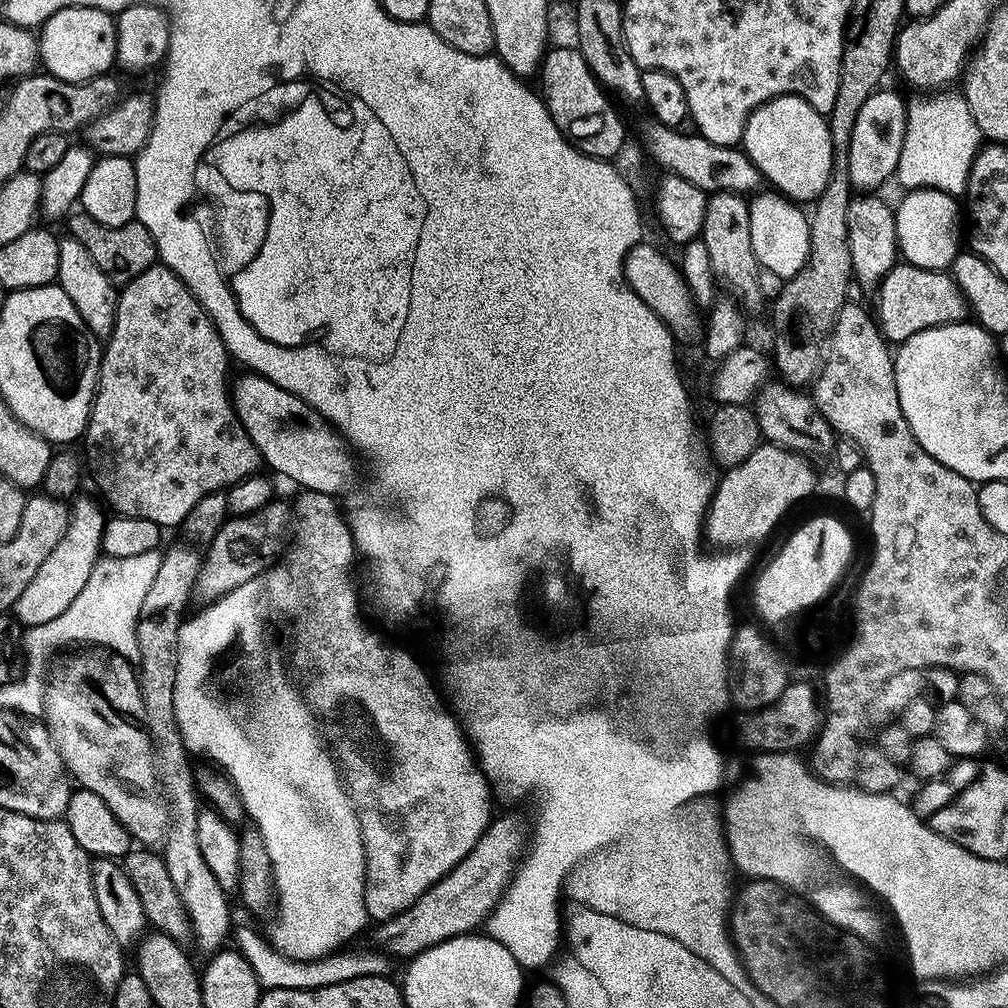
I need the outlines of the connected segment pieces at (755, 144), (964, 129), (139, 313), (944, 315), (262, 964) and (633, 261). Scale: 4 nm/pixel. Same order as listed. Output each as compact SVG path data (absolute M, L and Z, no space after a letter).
M779 96L754 109L744 127L742 148L752 159L752 164L759 170L761 177L767 183L769 180L773 184L769 185L789 200L812 202L823 194L831 174L831 134L825 113L814 110L814 106L810 106L810 102L806 102L801 96Z
M936 90L907 101L906 134L894 173L895 179L900 179L901 189L937 188L953 194L967 189L968 175L982 147L982 137L963 95L952 91L956 90Z
M159 262L152 264L146 270L142 270L142 274L138 274L138 278L134 278L119 289L112 332L106 337L106 343L100 354L100 373L96 375L96 395L92 397L88 426L82 437L85 452L83 455L86 457L87 467L90 469L90 476L96 479L101 494L108 499L107 507L109 509L112 507L113 513L122 516L141 516L160 525L161 529L168 530L175 524L176 527L183 525L186 514L190 514L190 510L194 510L194 506L198 502L202 502L202 498L206 498L206 494L230 489L246 477L255 476L261 471L260 451L254 446L250 434L246 434L232 405L228 364L230 365L228 347L224 345L220 333L216 331L216 323L210 319L208 311L200 307L196 295L164 264Z
M898 262L881 278L874 295L874 319L880 326L880 333L885 340L896 346L922 330L943 324L959 324L967 321L970 316L968 299L954 278L944 270L935 272L907 262Z
M252 928L235 929L235 951L250 962L250 966L256 975L261 989L281 988L282 990L310 990L322 986L334 986L338 982L350 982L350 978L359 976L388 976L389 957L383 951L377 952L344 952L337 950L329 955L322 956L318 960L291 960L288 956L281 955L267 939L264 940Z
M647 242L636 244L627 254L623 266L624 280L628 288L635 292L636 296L654 310L655 314L671 331L673 335L682 341L688 339L696 328L696 316L692 296L689 288L685 286L683 276L679 269Z

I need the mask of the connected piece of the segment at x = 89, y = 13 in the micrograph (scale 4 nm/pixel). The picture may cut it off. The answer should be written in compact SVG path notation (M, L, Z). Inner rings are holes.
M63 8L51 16L38 29L38 60L43 71L49 76L81 84L83 80L93 80L95 76L105 75L108 67L116 64L116 21L113 13L103 12L101 8Z

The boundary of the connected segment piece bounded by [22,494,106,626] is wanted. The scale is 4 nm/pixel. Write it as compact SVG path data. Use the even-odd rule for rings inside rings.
M77 495L70 504L68 525L62 534L62 542L46 554L46 562L38 566L34 582L24 592L23 607L28 607L27 623L52 626L55 620L63 621L76 607L82 590L88 587L88 579L101 555L100 539L106 523L105 509L88 496Z

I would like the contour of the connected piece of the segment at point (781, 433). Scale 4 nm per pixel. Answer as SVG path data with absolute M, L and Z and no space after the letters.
M784 382L772 383L765 383L764 387L756 393L754 401L754 411L761 437L767 443L777 444L779 448L784 448L788 452L799 452L800 455L809 458L831 457L836 446L837 435L818 410L811 395L795 387L789 387Z

